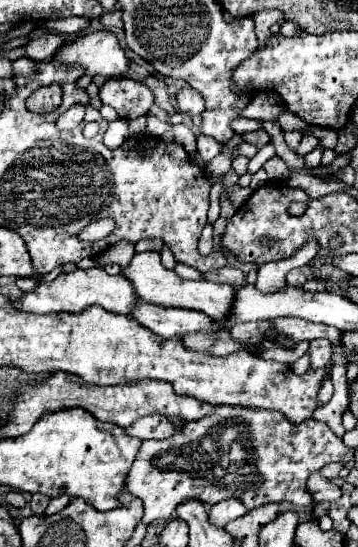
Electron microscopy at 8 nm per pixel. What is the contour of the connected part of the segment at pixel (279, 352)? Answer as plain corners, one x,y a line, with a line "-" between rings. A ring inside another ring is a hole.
261,341
261,345
259,345
259,353
261,353
261,357
263,359
269,359
269,361
279,361
279,363
293,363
295,359
299,359
305,351
307,351
307,341
303,341
303,343
299,343
297,345
297,351
285,351
285,349
281,349
281,347
277,347
275,343
271,345
269,341

